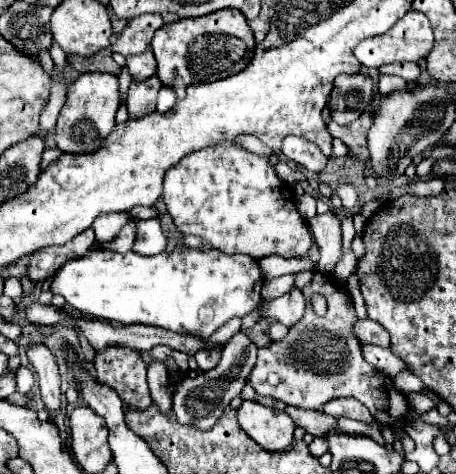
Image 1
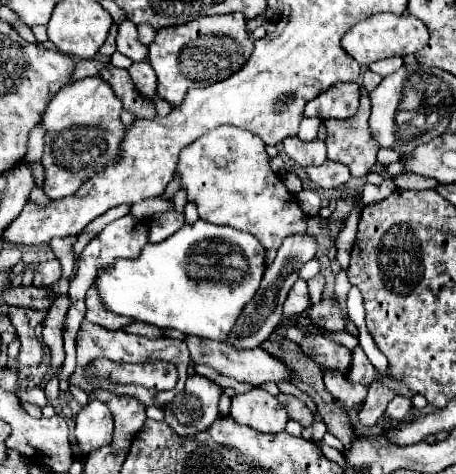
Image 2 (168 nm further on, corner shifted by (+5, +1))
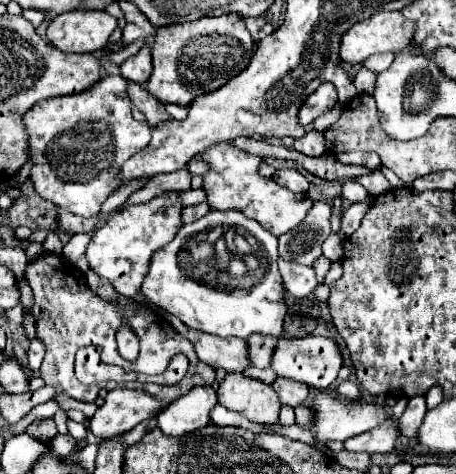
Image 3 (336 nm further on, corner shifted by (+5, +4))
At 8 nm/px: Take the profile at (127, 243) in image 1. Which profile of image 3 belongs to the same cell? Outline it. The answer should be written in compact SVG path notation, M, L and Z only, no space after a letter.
M163 192L145 204L133 204L113 212L111 218L93 232L93 238L85 252L89 258L89 266L101 278L109 280L119 294L133 298L137 302L145 302L151 308L159 308L141 294L141 284L149 272L151 256L165 244L169 244L181 230L183 208L185 206L179 198L179 192Z

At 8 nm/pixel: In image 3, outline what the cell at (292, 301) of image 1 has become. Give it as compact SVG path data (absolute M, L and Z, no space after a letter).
M279 258L278 268L281 276L283 276L287 292L295 298L309 296L319 284L317 274L311 266L303 266L303 264L297 264L297 262L285 262L285 260Z

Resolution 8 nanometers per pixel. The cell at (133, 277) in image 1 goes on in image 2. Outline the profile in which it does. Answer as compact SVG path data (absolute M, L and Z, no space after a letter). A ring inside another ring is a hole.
M197 221L193 225L185 225L181 227L177 233L173 233L171 237L167 237L165 241L161 243L147 243L143 249L141 249L141 255L137 259L117 259L113 261L111 265L107 265L105 269L101 269L93 281L93 287L97 289L99 293L99 301L103 303L103 307L115 315L123 315L123 317L129 317L129 319L135 319L135 321L141 321L141 323L149 323L149 325L155 325L159 329L177 329L177 331L183 331L185 335L197 335L197 337L203 337L203 339L215 339L215 341L225 341L227 339L227 333L231 331L231 327L235 325L235 319L239 317L243 305L247 301L251 301L251 297L255 295L255 289L259 289L259 281L263 277L263 271L265 271L265 249L259 245L259 241L255 241L255 237L251 237L249 233L235 233L235 229L227 229L227 227L221 227L221 225L211 225L207 221ZM221 245L227 245L231 249L239 249L241 257L245 259L245 271L243 271L243 277L241 277L241 269L239 269L239 275L235 275L237 271L229 265L223 265L223 257L221 257Z

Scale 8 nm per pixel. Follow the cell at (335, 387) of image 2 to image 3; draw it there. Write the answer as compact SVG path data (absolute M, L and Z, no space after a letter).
M307 334L303 338L283 338L277 342L275 350L273 350L273 358L271 358L271 368L285 378L291 380L299 380L305 382L313 388L329 388L339 374L343 360L341 360L341 352L337 348L337 344L329 338L323 336L315 336L315 334Z

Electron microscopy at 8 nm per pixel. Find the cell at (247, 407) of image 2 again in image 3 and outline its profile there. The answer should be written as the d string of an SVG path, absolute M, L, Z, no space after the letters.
M227 374L219 384L219 404L257 424L275 424L281 402L269 384L245 374Z

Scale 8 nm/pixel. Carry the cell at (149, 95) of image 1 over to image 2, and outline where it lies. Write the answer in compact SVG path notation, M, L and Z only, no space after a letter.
M133 63L129 67L129 75L133 79L133 85L135 89L139 91L141 97L145 99L155 99L157 97L157 77L155 77L155 71L151 69L149 63Z

